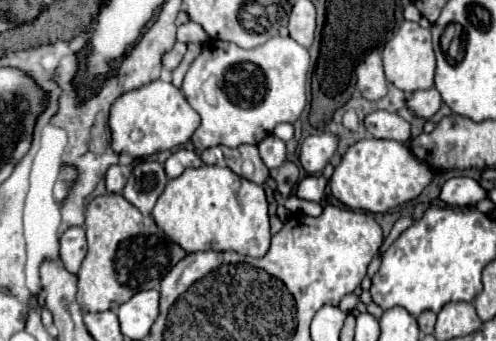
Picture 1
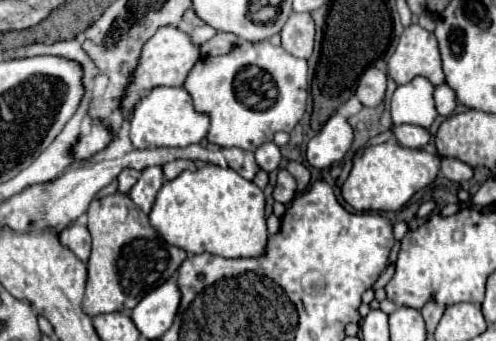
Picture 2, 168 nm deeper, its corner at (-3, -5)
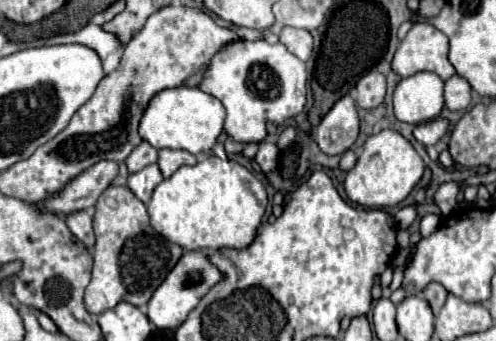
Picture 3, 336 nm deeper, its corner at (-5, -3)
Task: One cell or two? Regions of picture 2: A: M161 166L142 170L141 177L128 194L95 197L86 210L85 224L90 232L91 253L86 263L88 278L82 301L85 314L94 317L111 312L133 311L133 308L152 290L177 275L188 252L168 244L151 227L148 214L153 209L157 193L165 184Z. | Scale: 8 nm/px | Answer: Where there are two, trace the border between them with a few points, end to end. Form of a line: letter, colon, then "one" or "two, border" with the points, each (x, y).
A: two, border (128, 194), (137, 205), (147, 215)

